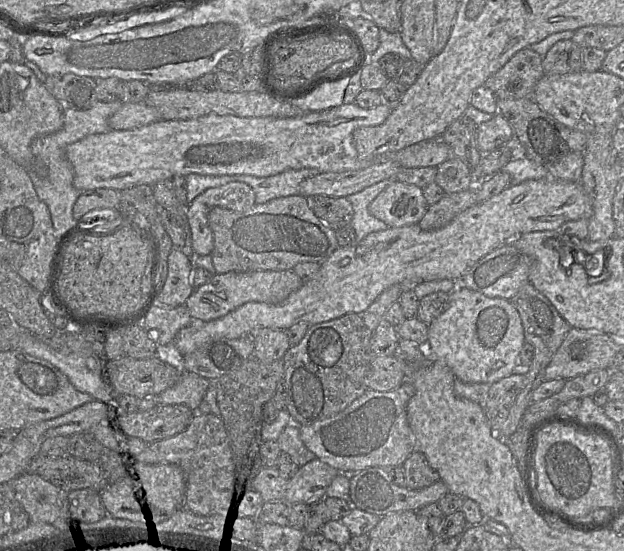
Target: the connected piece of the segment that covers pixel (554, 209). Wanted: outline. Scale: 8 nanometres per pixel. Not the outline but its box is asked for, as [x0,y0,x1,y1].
[167,178,592,357]

